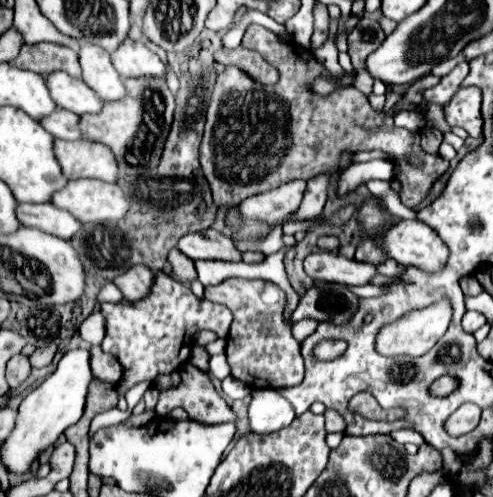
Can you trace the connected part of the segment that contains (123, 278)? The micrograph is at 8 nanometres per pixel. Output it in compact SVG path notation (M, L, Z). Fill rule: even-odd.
M136 265L132 269L128 269L126 273L122 273L120 277L116 277L116 285L118 289L124 293L124 299L128 299L130 303L144 299L154 285L154 271L144 267L144 265Z

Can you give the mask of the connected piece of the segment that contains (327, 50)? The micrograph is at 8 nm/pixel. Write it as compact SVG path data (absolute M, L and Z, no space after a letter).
M330 21L330 39L324 43L322 49L314 49L312 53L316 55L318 61L324 63L324 67L326 67L332 75L338 75L338 77L340 77L340 73L346 73L346 71L344 71L344 69L340 67L340 63L338 63L338 49L336 49L336 45L334 45L336 27L338 27L338 21Z

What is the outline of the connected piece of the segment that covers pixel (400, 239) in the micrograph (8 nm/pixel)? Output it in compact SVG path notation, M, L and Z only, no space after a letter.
M404 219L392 227L382 239L386 253L406 267L416 267L424 273L436 273L444 269L450 251L444 241L422 221Z

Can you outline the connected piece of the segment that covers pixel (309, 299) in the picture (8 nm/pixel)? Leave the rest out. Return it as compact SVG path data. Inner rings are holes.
M316 281L300 299L296 311L292 313L292 321L310 317L320 323L342 325L348 323L358 309L360 297L356 297L346 285Z

